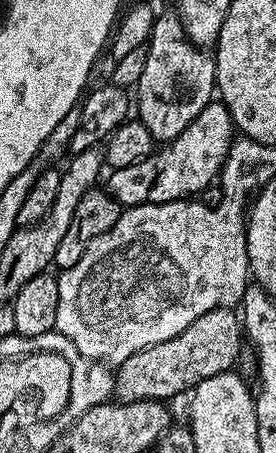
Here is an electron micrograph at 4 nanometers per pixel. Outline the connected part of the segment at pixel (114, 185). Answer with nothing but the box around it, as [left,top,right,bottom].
[106,101,236,207]

